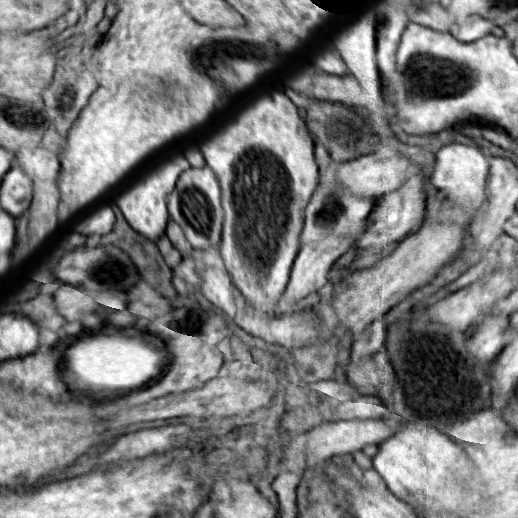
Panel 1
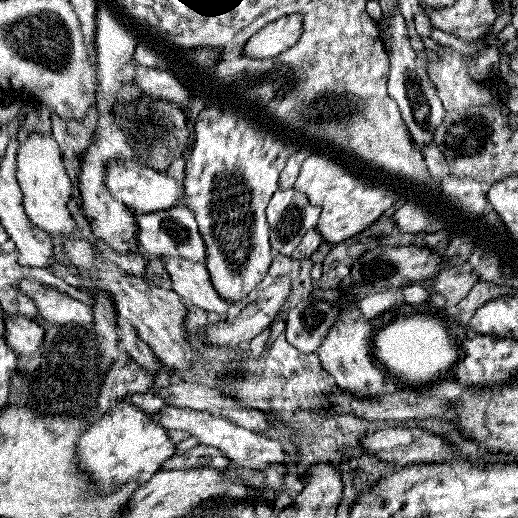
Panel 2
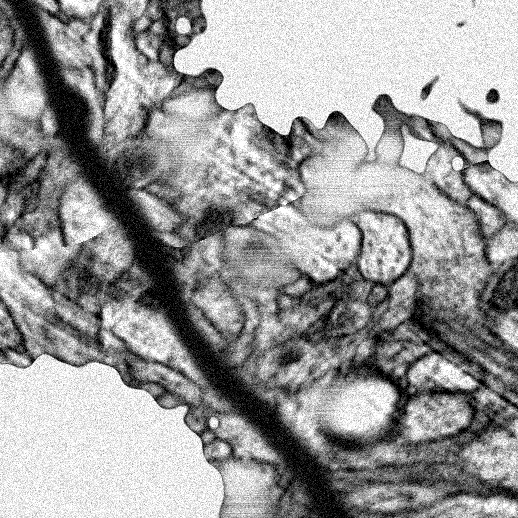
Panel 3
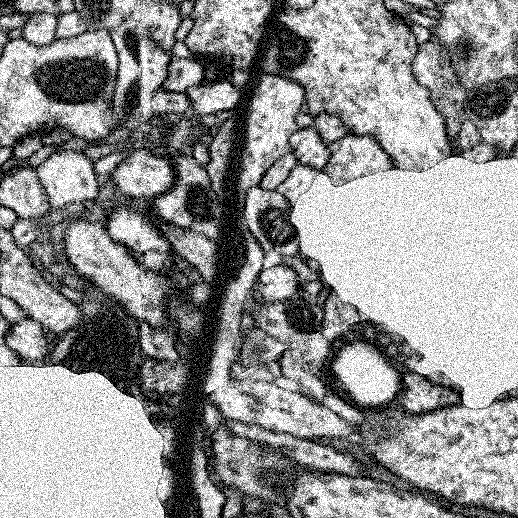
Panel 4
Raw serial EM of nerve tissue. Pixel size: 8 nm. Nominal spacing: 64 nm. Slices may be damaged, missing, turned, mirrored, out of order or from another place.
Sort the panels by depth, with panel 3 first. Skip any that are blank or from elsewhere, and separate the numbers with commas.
3, 2, 1, 4

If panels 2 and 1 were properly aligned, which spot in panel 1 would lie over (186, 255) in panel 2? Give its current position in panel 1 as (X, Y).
(315, 243)

